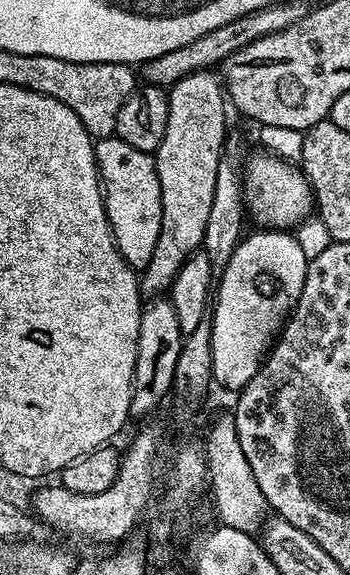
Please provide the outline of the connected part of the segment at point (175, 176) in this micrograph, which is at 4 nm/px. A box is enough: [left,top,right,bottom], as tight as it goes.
[141,69,229,296]

